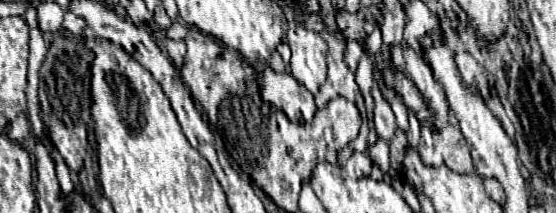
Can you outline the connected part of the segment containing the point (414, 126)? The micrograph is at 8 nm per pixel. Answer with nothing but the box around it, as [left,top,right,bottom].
[406,111,421,148]

